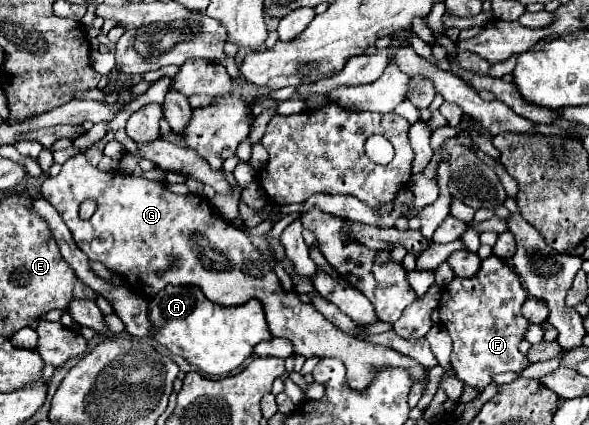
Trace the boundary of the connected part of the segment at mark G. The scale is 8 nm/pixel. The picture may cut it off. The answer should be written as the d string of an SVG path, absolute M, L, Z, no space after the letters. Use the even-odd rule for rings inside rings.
M83 153L71 157L57 177L45 177L41 191L71 229L79 249L91 261L101 261L107 269L121 273L143 295L153 297L167 285L191 283L199 285L207 299L225 307L255 297L263 303L269 329L275 337L289 339L297 355L341 359L347 367L347 385L353 391L363 391L373 381L371 377L375 377L377 369L389 365L407 369L413 381L425 379L425 367L411 357L343 333L311 303L301 303L293 291L285 293L277 275L251 245L249 237L213 213L209 201L203 197L175 195L163 183L135 175L103 173L91 167ZM85 199L97 201L97 211L91 219L79 217L79 205ZM157 271L165 271L165 275L157 277Z

